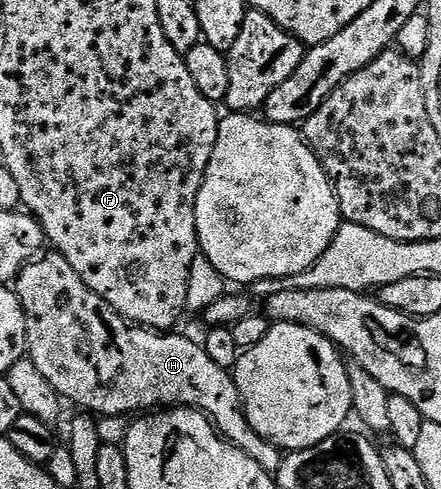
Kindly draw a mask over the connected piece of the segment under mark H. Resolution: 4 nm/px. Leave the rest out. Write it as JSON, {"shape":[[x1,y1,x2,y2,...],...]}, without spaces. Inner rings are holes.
{"shape":[[43,254,23,267,16,280,16,290,26,314,28,357,63,400,71,399,76,406,86,410,83,412,98,417,130,417,155,409,189,407,207,416,222,438,241,447,265,471,276,473,280,469,284,453,276,445,264,441,264,437,252,429,248,417,242,412,242,398,233,374,223,364,216,362,201,342,193,343,182,335,174,335,178,333,159,333,148,327,131,325,125,317,116,313,116,309,112,309,112,305,108,305,108,301,84,285,80,273,68,265,63,255,49,254]]}

